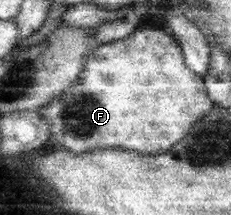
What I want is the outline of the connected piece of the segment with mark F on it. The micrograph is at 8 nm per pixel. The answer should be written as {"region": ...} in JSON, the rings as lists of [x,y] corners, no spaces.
{"region":[[[146,25],[138,27],[123,39],[99,45],[97,51],[89,55],[85,69],[77,81],[68,85],[46,107],[45,121],[50,135],[73,152],[82,152],[95,146],[121,145],[125,149],[151,153],[164,152],[169,145],[179,142],[201,117],[207,116],[214,109],[204,80],[188,69],[181,46],[174,35],[167,34],[161,28],[154,29]]]}

